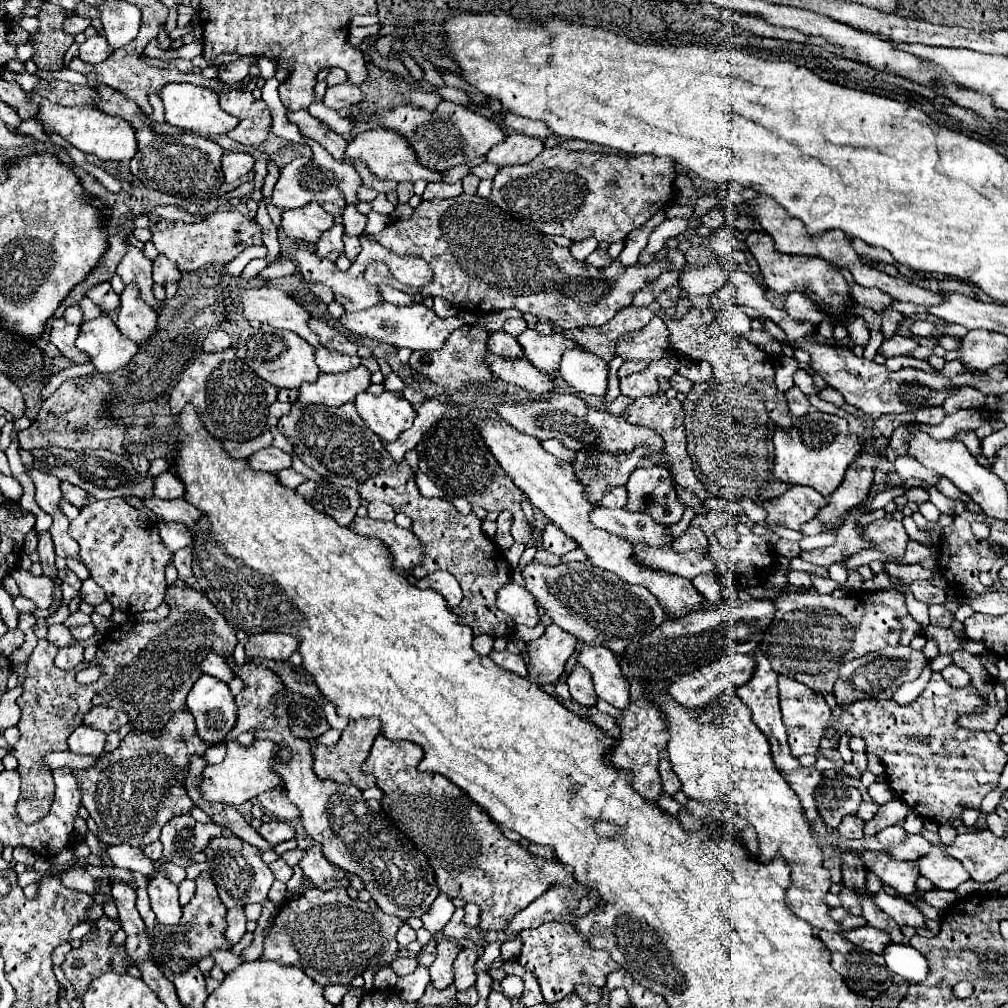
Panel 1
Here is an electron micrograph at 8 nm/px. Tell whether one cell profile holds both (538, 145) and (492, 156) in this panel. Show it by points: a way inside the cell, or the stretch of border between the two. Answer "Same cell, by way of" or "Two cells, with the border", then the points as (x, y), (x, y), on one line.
Same cell, by way of (515, 152)

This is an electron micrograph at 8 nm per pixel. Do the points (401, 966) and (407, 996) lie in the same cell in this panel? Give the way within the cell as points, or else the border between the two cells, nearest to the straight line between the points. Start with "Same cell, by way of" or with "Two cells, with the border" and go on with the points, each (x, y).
Two cells, with the border (399, 977), (404, 977), (408, 974), (414, 973), (414, 970), (416, 970), (416, 968), (419, 965)

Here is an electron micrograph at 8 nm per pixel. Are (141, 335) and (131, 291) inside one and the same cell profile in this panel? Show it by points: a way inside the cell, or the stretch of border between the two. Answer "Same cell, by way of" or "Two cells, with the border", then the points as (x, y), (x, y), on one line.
Same cell, by way of (145, 332), (133, 307)

